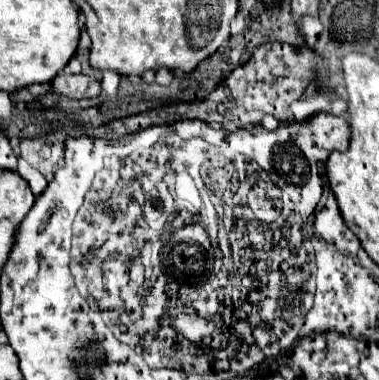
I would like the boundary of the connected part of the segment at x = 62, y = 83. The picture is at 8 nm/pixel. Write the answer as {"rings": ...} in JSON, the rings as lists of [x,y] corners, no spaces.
{"rings":[[[57,74],[57,78],[51,82],[55,94],[69,96],[69,98],[93,98],[101,92],[101,82],[95,78],[89,78],[85,74]]]}

